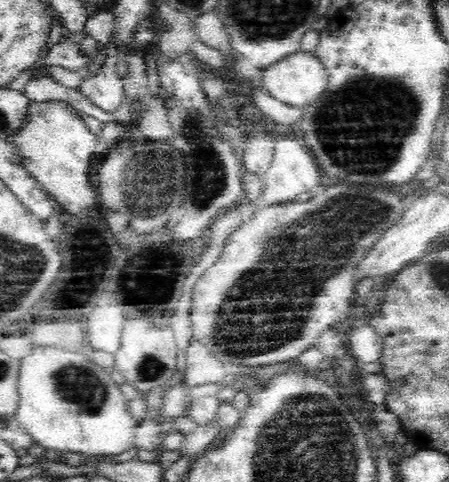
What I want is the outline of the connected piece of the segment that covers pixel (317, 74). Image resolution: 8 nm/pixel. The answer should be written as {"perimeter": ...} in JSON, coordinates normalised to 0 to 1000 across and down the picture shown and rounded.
{"perimeter":[[[670,104],[637,118],[635,124],[615,129],[588,147],[581,178],[601,193],[601,199],[624,207],[624,212],[635,212],[641,220],[682,224],[717,199],[722,185],[731,178],[731,151],[726,151],[722,135],[690,106]]]}

